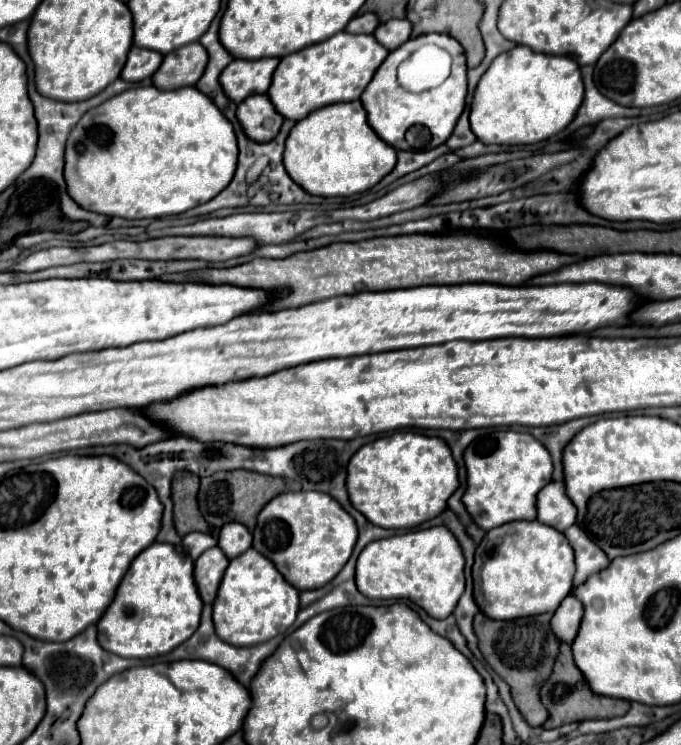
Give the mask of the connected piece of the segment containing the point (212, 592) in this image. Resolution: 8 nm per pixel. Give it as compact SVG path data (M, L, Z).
M215 546L207 552L203 552L193 566L193 578L199 590L199 596L205 604L211 604L217 596L217 588L221 584L221 576L227 568L229 560L227 556Z

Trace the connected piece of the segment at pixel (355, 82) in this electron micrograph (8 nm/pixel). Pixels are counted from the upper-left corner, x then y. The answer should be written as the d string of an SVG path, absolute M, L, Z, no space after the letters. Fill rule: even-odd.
M339 32L325 42L283 56L273 72L267 96L283 118L301 120L315 108L357 100L387 54L389 50L383 48L371 34L363 38L363 34L353 36L347 32Z

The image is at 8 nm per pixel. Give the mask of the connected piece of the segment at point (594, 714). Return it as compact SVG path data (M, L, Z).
M563 644L559 648L555 668L553 668L551 676L545 680L545 684L541 686L539 696L541 696L543 706L549 710L549 718L543 724L543 728L557 728L567 722L583 722L583 720L591 720L591 718L615 718L615 716L623 716L629 710L629 702L625 702L625 700L599 696L599 694L591 692L583 674L579 672L579 668L573 662L571 644Z

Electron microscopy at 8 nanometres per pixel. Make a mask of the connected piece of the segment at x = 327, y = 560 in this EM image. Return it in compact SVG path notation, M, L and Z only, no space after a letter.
M285 492L275 496L257 518L253 548L267 556L297 590L313 590L331 582L349 560L357 542L355 520L329 494Z

